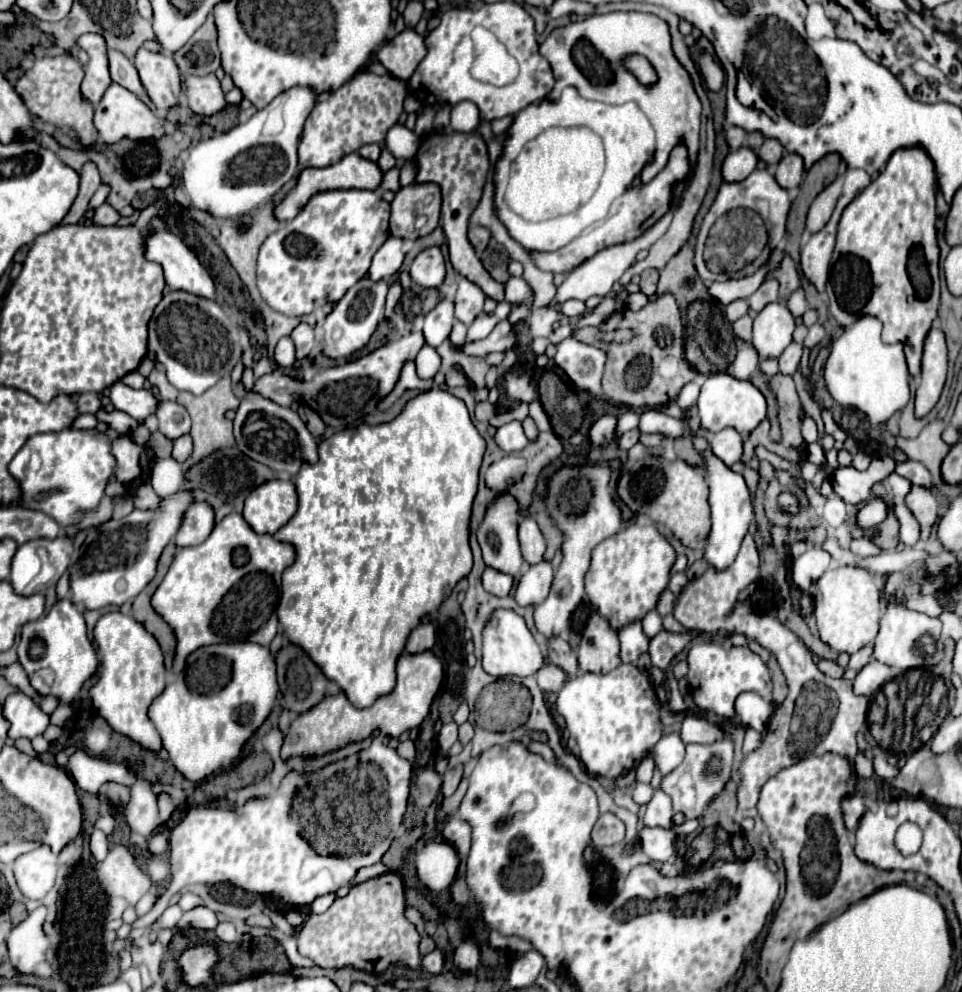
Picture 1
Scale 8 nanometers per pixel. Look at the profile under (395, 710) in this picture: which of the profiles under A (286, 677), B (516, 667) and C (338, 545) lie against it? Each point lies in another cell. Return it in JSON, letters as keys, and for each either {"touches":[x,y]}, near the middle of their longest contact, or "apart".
{"A":{"touches":[314,705]},"B":"apart","C":{"touches":[380,695]}}

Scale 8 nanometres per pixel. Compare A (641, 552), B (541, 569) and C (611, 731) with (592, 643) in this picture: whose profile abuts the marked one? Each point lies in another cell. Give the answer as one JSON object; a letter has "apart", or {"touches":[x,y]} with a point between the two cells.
{"A":{"touches":[607,621]},"B":"apart","C":{"touches":[601,673]}}

